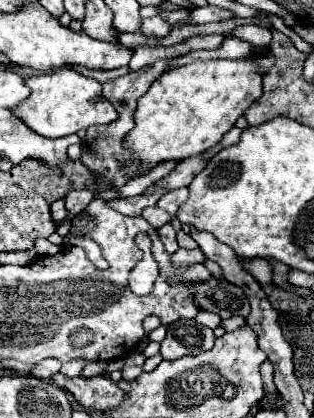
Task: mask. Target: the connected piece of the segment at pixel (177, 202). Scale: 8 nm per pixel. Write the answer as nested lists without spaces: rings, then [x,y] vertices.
[[[182,187],[179,189],[172,190],[167,194],[163,195],[157,202],[157,206],[165,209],[172,217],[171,224],[176,231],[181,229],[181,223],[176,217],[176,213],[180,206],[188,199],[189,189],[188,187]]]

